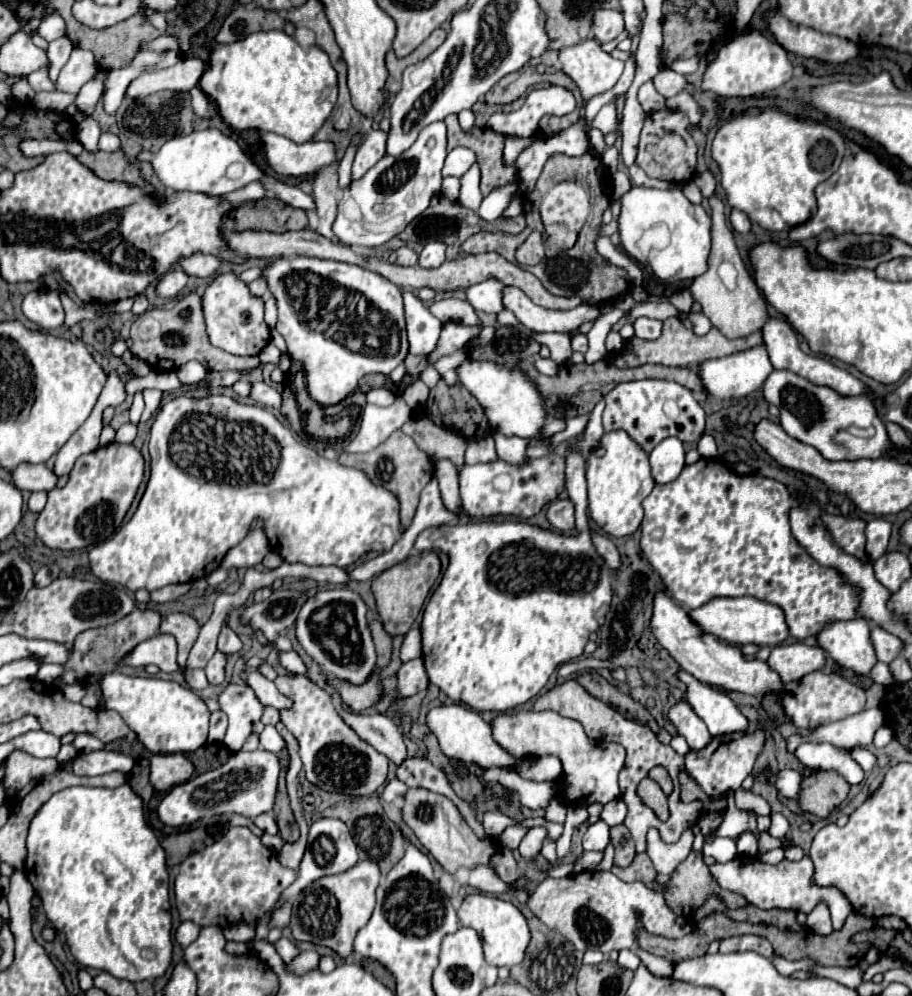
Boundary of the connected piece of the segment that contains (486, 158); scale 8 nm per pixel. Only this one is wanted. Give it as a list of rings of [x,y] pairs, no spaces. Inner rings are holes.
[[[449,115],[445,119],[447,125],[447,149],[451,151],[453,147],[467,147],[477,155],[477,163],[481,169],[481,193],[489,195],[493,187],[505,185],[513,181],[517,175],[513,173],[513,165],[505,167],[503,163],[503,147],[505,147],[505,137],[493,133],[491,129],[469,129],[463,131],[457,115]]]

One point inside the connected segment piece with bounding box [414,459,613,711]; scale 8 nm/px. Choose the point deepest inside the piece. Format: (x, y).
(517, 601)

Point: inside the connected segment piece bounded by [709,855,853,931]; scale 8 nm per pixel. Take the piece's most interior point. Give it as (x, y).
(787, 885)

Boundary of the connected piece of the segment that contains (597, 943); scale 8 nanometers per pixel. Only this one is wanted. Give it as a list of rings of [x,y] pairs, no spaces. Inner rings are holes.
[[[587,871],[581,875],[565,879],[543,879],[533,887],[527,899],[527,907],[551,929],[559,931],[563,937],[567,937],[577,949],[597,949],[603,955],[609,955],[613,949],[633,949],[635,953],[641,953],[643,965],[657,977],[671,977],[673,963],[669,963],[663,957],[649,955],[647,951],[641,951],[637,945],[637,939],[633,937],[633,929],[637,927],[635,913],[641,913],[643,927],[649,929],[649,933],[657,933],[661,937],[683,937],[693,929],[693,925],[685,917],[677,917],[665,903],[663,893],[655,893],[647,889],[643,883],[625,883],[619,877],[615,877],[611,871]]]

